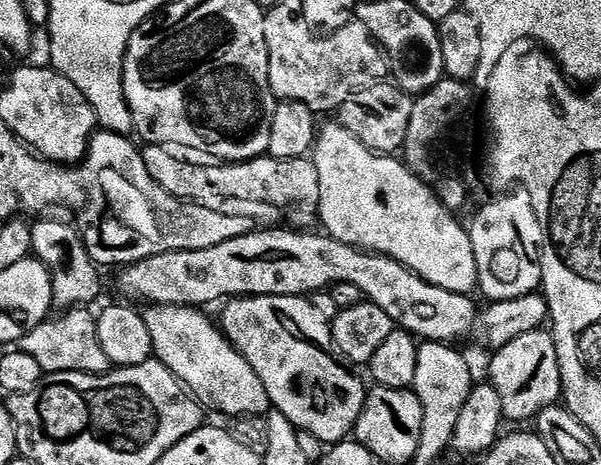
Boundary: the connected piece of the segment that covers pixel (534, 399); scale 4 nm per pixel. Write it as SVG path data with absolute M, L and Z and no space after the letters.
M539 329L508 341L500 350L493 352L488 381L500 395L502 414L507 420L537 420L541 411L555 406L562 399L562 378L556 357L556 345L549 330Z

